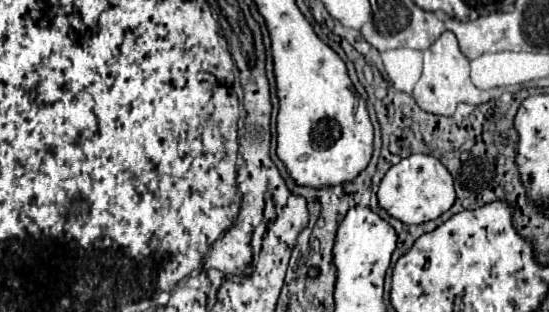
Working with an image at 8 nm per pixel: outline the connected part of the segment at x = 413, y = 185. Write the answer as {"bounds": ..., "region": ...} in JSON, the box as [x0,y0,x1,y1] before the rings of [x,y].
{"bounds":[379,154,455,224],"region":[[[411,154],[385,174],[379,192],[379,206],[405,224],[423,224],[439,218],[455,202],[455,188],[449,170],[429,154]]]}

